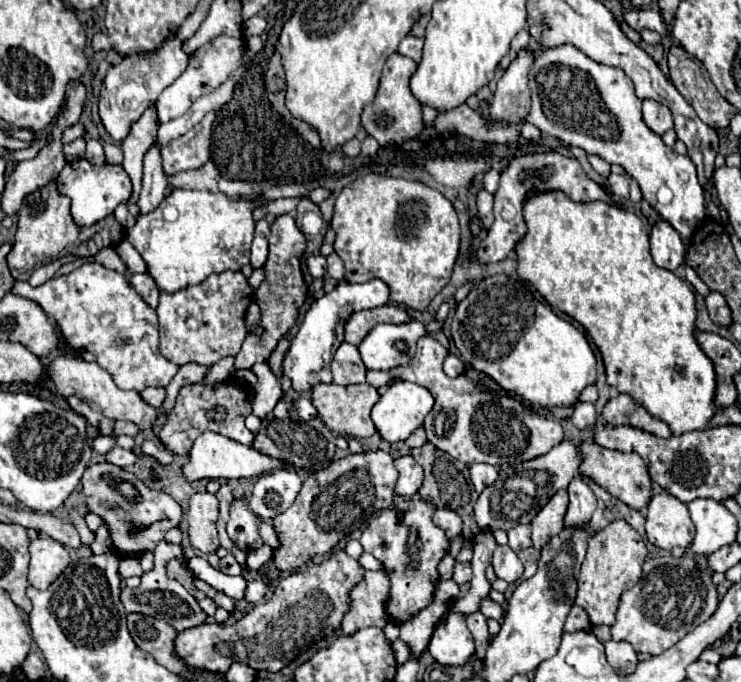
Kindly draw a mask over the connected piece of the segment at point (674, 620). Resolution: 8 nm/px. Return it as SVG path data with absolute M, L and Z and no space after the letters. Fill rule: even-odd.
M662 555L648 559L640 581L620 599L616 623L612 625L612 639L630 641L638 653L658 655L676 645L694 627L710 619L718 609L718 601L720 595L712 581L712 571L700 567L694 557Z

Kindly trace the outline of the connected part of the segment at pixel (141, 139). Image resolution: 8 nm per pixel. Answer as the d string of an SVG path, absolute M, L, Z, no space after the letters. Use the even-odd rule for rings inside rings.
M152 107L132 125L130 135L124 139L122 143L122 151L124 151L124 161L122 167L124 171L130 175L134 191L128 203L136 203L138 193L140 193L140 185L142 185L142 161L144 155L148 153L148 149L154 145L154 137L158 131L158 119L152 111Z

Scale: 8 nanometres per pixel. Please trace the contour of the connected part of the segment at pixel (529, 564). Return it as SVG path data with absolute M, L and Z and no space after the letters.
M530 547L530 549L524 549L522 553L518 553L518 557L520 557L520 561L526 567L522 579L530 579L536 573L536 565L538 565L538 559L540 559L540 551L536 551L534 547Z

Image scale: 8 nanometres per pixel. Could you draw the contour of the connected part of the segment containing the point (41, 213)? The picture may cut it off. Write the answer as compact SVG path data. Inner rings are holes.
M52 179L48 185L42 189L30 193L20 211L18 211L18 231L16 231L16 243L8 255L8 267L12 271L12 277L16 281L28 281L34 269L42 267L44 263L64 257L64 255L74 255L74 257L92 257L104 247L118 245L124 239L124 229L122 225L110 215L108 219L98 221L92 227L80 227L74 223L70 215L70 199L56 189L56 179Z

